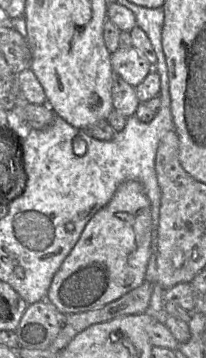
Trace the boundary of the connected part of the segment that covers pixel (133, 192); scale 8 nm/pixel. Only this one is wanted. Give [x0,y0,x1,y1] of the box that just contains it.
[46,180,152,315]

